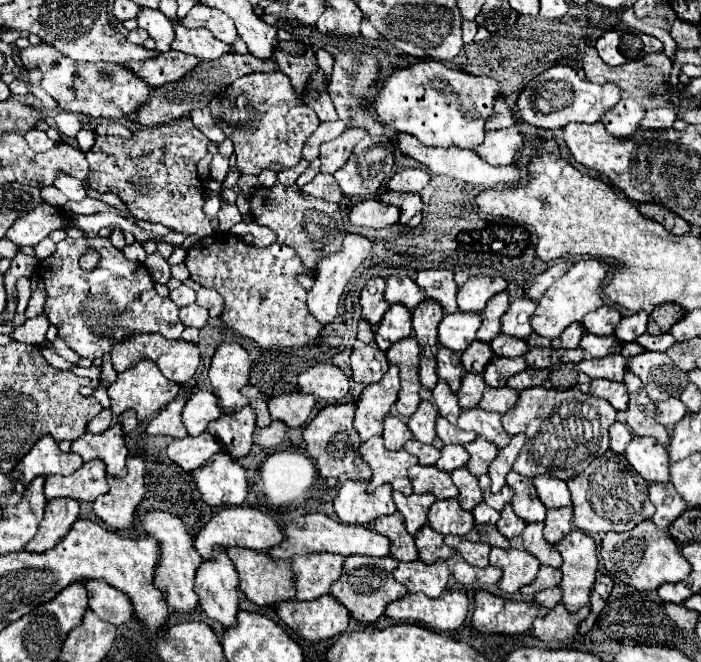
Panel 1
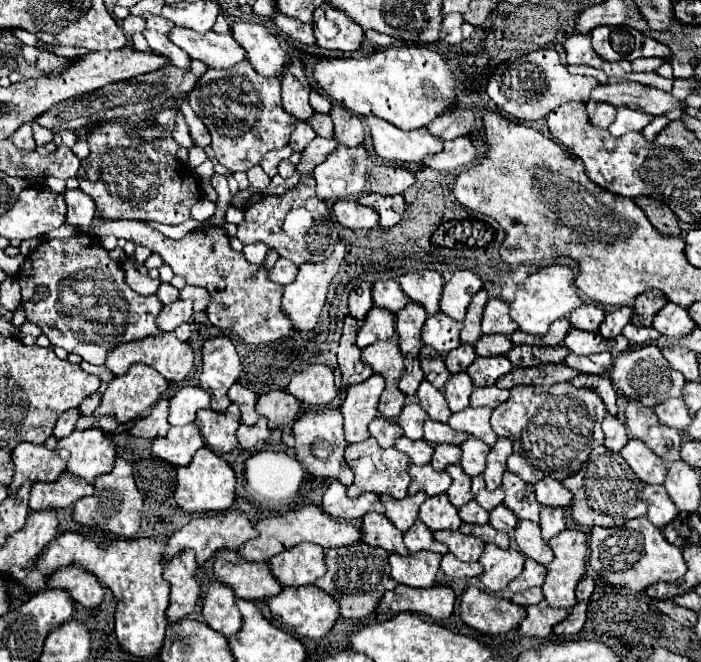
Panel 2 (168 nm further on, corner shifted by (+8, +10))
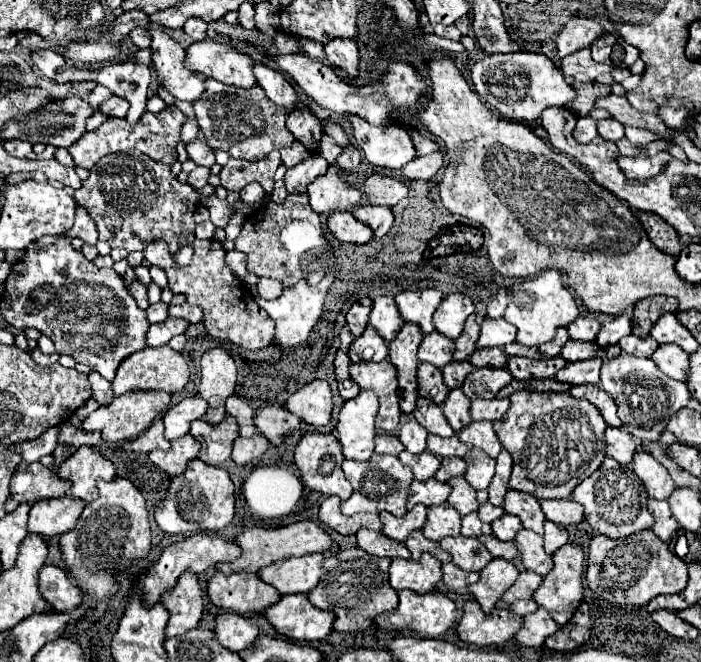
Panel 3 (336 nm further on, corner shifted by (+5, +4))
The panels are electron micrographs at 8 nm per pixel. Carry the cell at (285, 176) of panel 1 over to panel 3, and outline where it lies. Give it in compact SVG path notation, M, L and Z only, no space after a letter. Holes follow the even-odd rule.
M277 150L257 162L229 158L229 162L221 168L221 174L219 174L221 186L229 192L239 192L247 184L259 182L263 186L265 194L271 194L273 176L275 176L275 170L279 168L279 164L281 164L281 158L279 158Z

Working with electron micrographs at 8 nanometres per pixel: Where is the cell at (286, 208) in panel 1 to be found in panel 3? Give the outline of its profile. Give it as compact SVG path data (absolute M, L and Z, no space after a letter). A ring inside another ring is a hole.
M289 194L285 198L285 202L281 202L281 204L265 204L257 212L251 212L243 222L239 236L235 238L235 250L243 252L247 256L247 272L253 272L259 278L265 276L265 278L279 280L285 288L295 286L299 280L307 280L309 284L321 282L323 276L333 268L333 262L335 262L333 248L323 236L321 220L311 210L307 194Z

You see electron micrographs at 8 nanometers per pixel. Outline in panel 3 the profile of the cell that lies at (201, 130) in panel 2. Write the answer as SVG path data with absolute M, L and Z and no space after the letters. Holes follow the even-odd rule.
M201 140L187 144L187 154L189 154L189 160L193 160L197 166L213 166L215 164L215 156L213 156L211 148Z

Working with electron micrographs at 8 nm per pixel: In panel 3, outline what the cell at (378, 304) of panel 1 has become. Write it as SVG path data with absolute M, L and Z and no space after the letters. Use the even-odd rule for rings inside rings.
M361 298L361 300L357 300L353 306L351 306L351 310L347 312L347 328L349 328L349 332L357 338L357 336L361 336L363 332L365 332L365 328L367 328L367 322L369 322L369 312L371 312L371 306L373 306L373 302L369 300L369 298Z

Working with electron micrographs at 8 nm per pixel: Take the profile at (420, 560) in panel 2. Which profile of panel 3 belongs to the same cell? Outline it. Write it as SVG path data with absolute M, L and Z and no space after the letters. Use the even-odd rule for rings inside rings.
M423 554L419 560L393 560L389 566L391 586L401 592L405 588L427 594L441 580L441 562L431 554Z

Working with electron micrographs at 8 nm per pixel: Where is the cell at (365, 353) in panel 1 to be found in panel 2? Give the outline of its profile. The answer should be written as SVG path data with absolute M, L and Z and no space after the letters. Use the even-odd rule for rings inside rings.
M346 316L344 332L342 332L340 348L338 348L338 366L340 366L342 380L346 386L364 382L368 376L372 376L372 368L364 366L364 362L360 362L362 348L356 346L358 328L360 328L358 320L352 316Z

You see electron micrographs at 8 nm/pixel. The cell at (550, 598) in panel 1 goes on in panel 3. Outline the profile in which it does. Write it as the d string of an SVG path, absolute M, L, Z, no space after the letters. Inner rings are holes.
M517 600L517 602L513 602L511 606L509 606L509 610L511 612L515 612L515 614L519 614L519 616L527 616L527 614L531 614L531 612L535 612L539 606L535 604L535 600Z

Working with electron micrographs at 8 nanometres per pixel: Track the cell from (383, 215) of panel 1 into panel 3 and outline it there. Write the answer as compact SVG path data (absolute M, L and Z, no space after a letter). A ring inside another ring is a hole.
M333 212L327 218L327 228L339 242L349 244L367 244L373 238L371 228L353 218L351 212Z

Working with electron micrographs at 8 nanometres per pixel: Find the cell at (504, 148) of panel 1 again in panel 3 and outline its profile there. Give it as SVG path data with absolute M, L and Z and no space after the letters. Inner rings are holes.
M433 152L411 160L411 164L405 164L401 168L401 176L407 180L431 180L441 168L443 168L443 156L441 152Z

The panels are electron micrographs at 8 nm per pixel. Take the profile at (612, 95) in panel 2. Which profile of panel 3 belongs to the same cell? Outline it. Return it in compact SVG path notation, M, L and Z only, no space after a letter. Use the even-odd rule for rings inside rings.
M573 82L573 88L575 88L577 96L575 96L575 100L571 100L571 104L567 104L567 110L575 112L575 116L587 116L595 108L595 100L599 96L611 94L609 86L597 84L597 82L587 82L587 84Z

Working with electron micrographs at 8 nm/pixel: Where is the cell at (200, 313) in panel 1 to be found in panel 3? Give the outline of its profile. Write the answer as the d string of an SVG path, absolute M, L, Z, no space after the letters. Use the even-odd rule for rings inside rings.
M167 318L165 322L159 324L151 324L147 330L147 346L157 348L157 346L165 346L173 336L183 334L187 330L187 320L183 318Z

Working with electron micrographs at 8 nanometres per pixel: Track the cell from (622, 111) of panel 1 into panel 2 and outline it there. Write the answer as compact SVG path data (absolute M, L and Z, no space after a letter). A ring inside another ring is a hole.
M590 100L586 108L588 108L590 122L598 128L608 128L612 124L612 118L616 118L616 106L612 106L612 104Z

